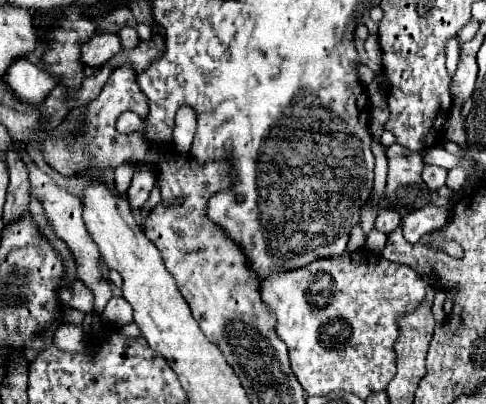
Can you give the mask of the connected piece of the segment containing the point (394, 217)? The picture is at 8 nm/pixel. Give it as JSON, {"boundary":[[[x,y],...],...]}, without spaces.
{"boundary":[[[380,210],[376,218],[376,228],[384,234],[390,234],[398,228],[400,224],[400,214],[396,210]]]}

